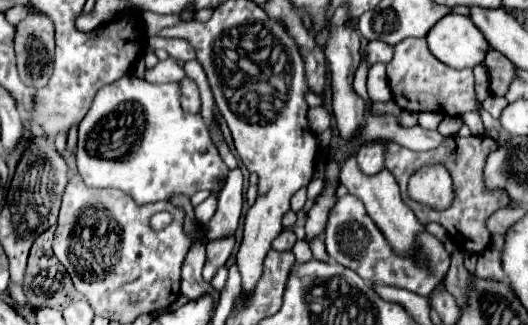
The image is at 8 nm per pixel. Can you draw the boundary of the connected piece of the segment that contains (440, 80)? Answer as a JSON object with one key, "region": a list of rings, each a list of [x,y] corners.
{"region":[[[406,38],[394,46],[394,58],[388,62],[388,84],[392,90],[392,100],[410,112],[446,112],[450,116],[460,116],[474,110],[474,76],[470,68],[454,70],[442,64],[428,50],[424,38]]]}

